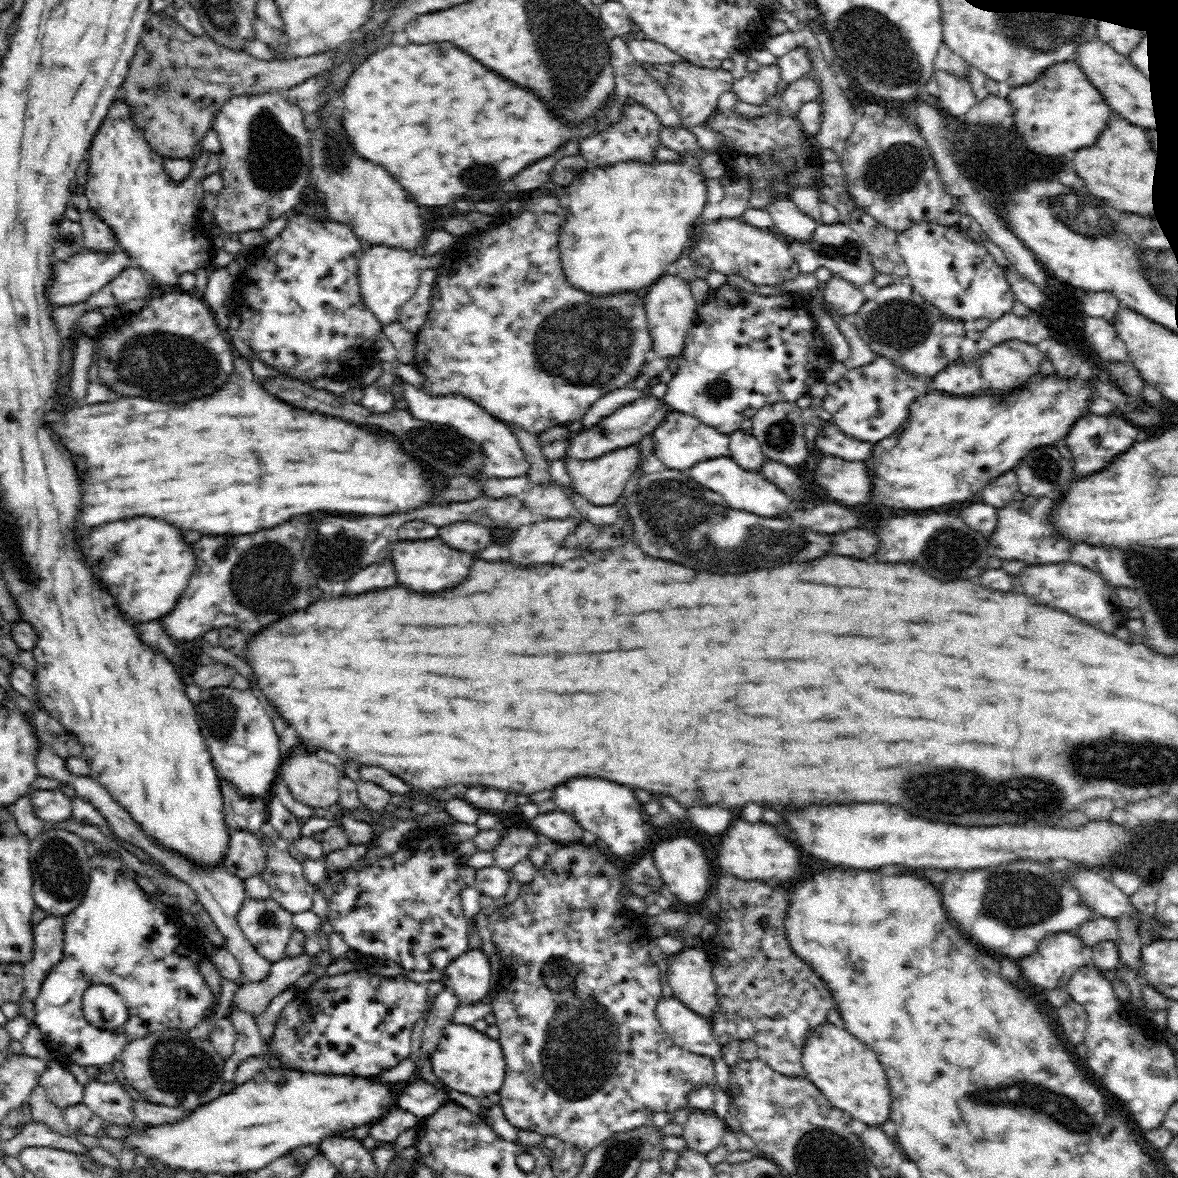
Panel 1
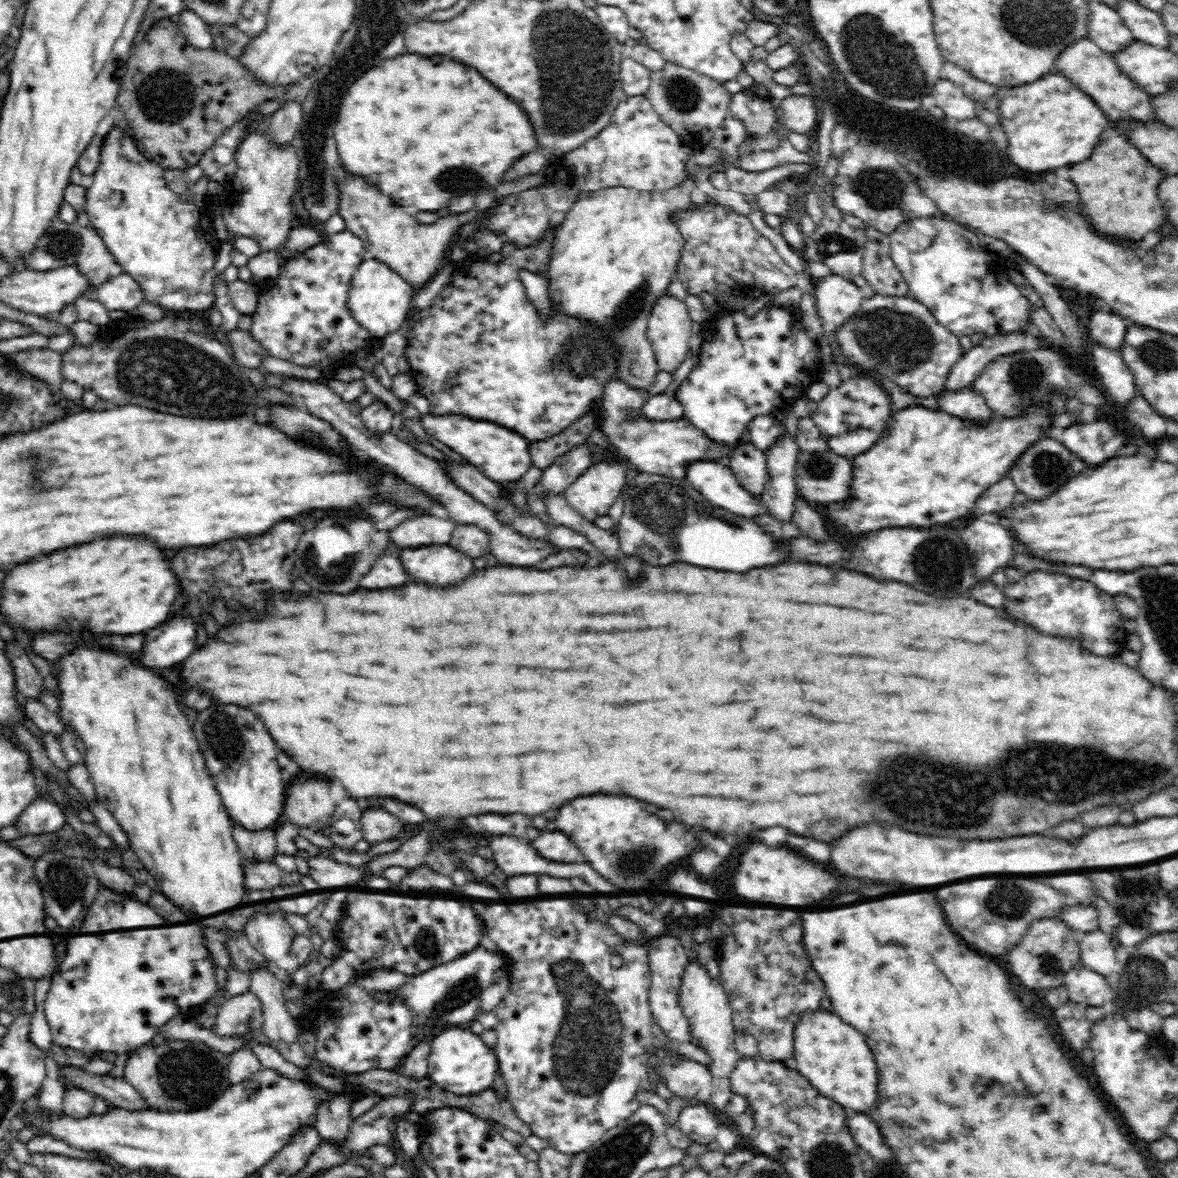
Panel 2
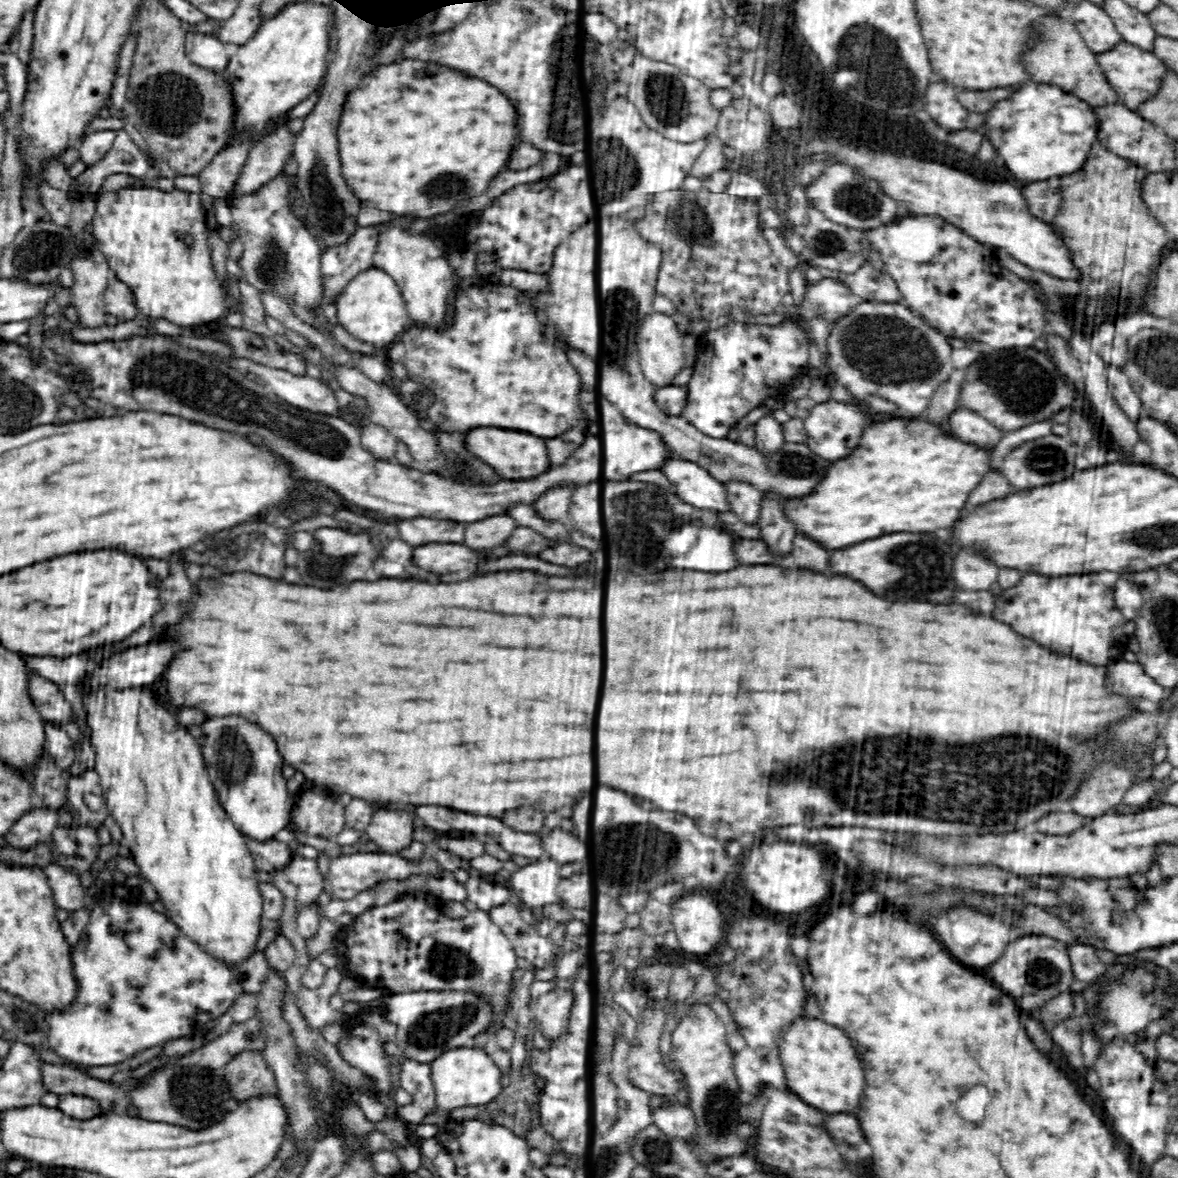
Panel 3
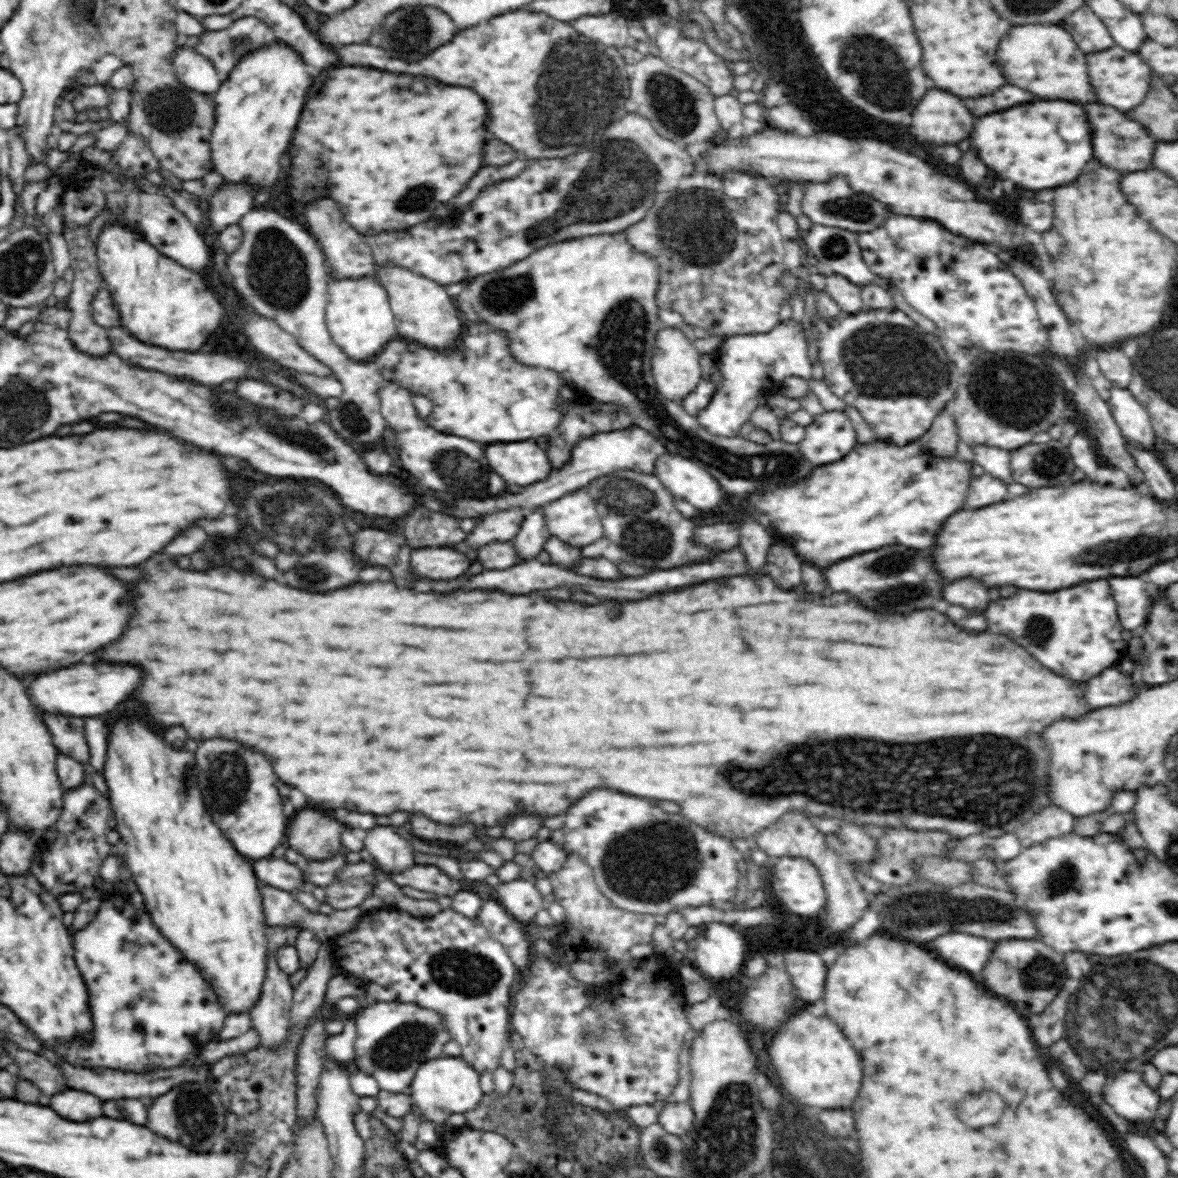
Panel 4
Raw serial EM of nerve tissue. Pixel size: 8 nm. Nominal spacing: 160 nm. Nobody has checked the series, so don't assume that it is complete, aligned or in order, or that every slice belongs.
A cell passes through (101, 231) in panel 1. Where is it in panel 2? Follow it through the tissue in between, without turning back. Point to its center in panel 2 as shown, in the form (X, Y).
(98, 265)

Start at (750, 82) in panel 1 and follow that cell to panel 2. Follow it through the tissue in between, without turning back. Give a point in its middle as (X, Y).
(755, 107)

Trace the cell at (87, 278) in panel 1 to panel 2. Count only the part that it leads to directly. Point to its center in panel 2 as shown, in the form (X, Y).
(37, 294)

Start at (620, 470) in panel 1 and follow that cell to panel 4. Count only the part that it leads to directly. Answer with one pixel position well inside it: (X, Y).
(574, 519)

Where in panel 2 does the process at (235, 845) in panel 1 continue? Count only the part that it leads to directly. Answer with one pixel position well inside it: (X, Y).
(259, 876)

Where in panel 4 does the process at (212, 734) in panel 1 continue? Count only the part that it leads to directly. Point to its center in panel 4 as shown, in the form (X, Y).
(239, 785)

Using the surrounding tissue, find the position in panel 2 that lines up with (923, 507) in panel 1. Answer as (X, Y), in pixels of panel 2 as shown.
(923, 511)

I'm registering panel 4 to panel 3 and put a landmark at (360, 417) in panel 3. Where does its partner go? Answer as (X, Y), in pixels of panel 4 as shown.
(354, 417)

